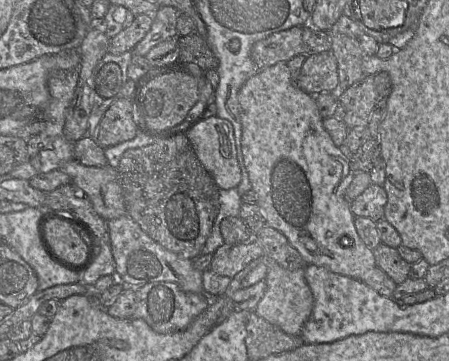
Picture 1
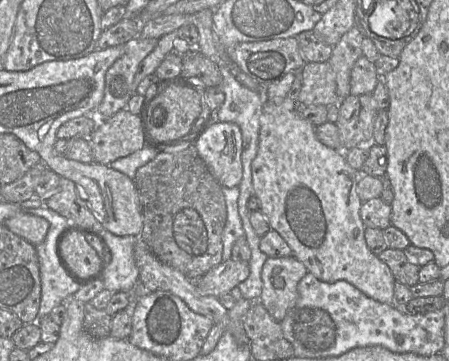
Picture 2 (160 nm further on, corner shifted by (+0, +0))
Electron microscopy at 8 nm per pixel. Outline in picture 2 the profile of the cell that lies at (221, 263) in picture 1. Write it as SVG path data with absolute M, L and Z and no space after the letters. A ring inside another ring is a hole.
M229 259L210 269L197 283L202 295L219 296L230 292L249 276L249 263Z

